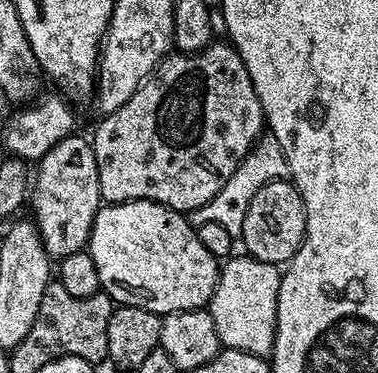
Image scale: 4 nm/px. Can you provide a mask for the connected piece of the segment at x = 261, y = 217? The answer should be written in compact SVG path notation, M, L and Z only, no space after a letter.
M278 180L263 184L251 204L247 204L247 216L243 220L243 232L240 241L245 242L244 253L251 258L274 264L288 263L301 247L305 238L305 209L301 193L289 180Z

